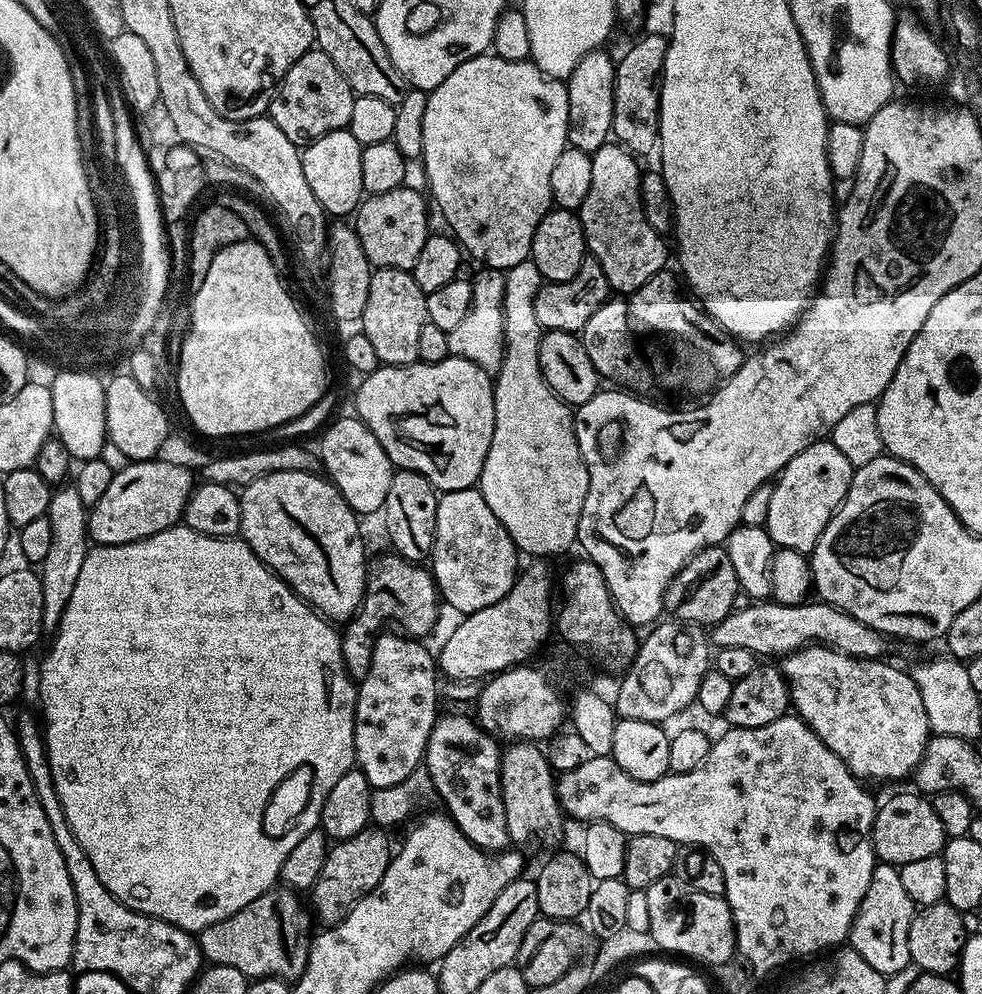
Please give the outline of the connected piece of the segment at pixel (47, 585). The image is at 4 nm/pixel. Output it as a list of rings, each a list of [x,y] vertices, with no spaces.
[[[60,486],[53,491],[48,507],[47,518],[50,522],[50,551],[46,558],[39,564],[40,581],[42,582],[42,622],[44,632],[55,633],[62,622],[62,614],[66,614],[66,606],[70,602],[70,594],[74,594],[74,585],[78,582],[78,573],[82,570],[82,562],[86,562],[86,554],[90,547],[88,535],[89,505],[82,502],[75,486]]]

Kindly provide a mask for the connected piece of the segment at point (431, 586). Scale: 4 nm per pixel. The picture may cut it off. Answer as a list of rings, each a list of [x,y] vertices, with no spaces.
[[[395,554],[376,556],[373,560],[371,557],[366,568],[362,602],[356,607],[354,615],[348,617],[340,632],[342,658],[348,675],[356,682],[366,678],[376,637],[388,626],[384,624],[393,620],[396,624],[404,624],[403,631],[407,635],[428,638],[424,636],[431,634],[432,627],[440,616],[440,608],[442,609],[440,592],[436,589],[436,580],[427,567]]]

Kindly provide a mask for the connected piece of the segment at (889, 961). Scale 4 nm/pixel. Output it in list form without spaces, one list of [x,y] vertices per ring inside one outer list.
[[[877,863],[852,923],[850,946],[862,959],[870,962],[870,966],[874,966],[881,976],[893,976],[910,963],[910,922],[917,911],[917,905],[912,903],[910,894],[906,894],[902,886],[899,867]]]

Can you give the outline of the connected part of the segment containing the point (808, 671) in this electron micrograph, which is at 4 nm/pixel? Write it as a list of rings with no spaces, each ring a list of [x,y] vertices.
[[[809,644],[808,647],[802,648],[798,652],[791,652],[789,656],[783,657],[782,660],[782,671],[786,679],[788,679],[788,695],[795,715],[808,723],[810,728],[814,730],[814,734],[818,734],[818,738],[822,743],[830,750],[834,750],[834,754],[838,754],[838,758],[842,758],[844,765],[846,765],[856,777],[863,778],[865,781],[900,780],[903,776],[911,777],[920,765],[920,759],[930,739],[930,729],[928,727],[928,719],[926,718],[926,706],[922,706],[922,694],[918,694],[918,686],[912,681],[911,675],[909,675],[905,669],[903,672],[902,669],[895,668],[892,664],[884,663],[885,661],[883,659],[859,660],[853,656],[836,652],[833,648],[826,648],[822,644]]]

